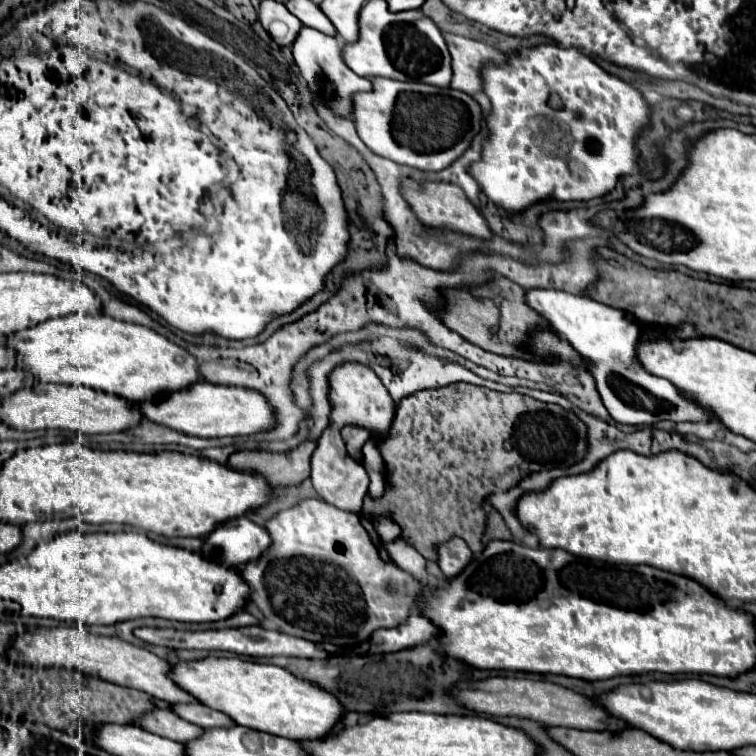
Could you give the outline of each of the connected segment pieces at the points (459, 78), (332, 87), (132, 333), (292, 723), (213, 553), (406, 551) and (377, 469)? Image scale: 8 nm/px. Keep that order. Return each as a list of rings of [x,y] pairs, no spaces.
[[[444,32],[444,40],[448,44],[450,56],[452,56],[452,82],[450,88],[452,90],[460,90],[464,94],[474,94],[480,92],[482,82],[478,80],[478,68],[490,60],[498,62],[504,60],[504,54],[498,52],[494,46],[472,40],[472,38],[464,38],[464,36],[456,36],[450,32]]]
[[[302,28],[294,40],[292,54],[296,64],[300,66],[300,72],[304,80],[308,82],[310,90],[326,104],[330,106],[338,116],[350,116],[352,114],[352,94],[356,92],[368,92],[370,82],[358,74],[354,74],[342,60],[342,46],[338,38],[326,36],[314,28]]]
[[[76,312],[62,318],[52,318],[46,322],[40,322],[38,326],[14,332],[6,336],[4,346],[16,352],[16,370],[28,372],[34,376],[34,382],[44,384],[70,384],[70,386],[88,386],[106,394],[120,396],[124,400],[148,400],[154,396],[160,396],[170,390],[182,390],[190,384],[200,382],[200,374],[196,368],[196,358],[188,354],[184,348],[172,344],[164,336],[156,334],[154,330],[122,320],[114,320],[106,314],[92,316],[86,312]]]
[[[208,656],[202,660],[178,662],[170,670],[170,680],[178,682],[178,686],[200,704],[224,712],[236,724],[290,740],[318,740],[326,736],[344,714],[344,710],[338,708],[338,700],[326,696],[326,692],[318,692],[314,684],[310,686],[306,680],[290,676],[284,668],[244,662],[240,658]]]
[[[246,516],[228,520],[220,524],[204,542],[200,554],[214,562],[224,562],[230,566],[246,564],[262,556],[262,552],[272,544],[268,530]]]
[[[399,537],[385,544],[385,548],[397,566],[412,574],[423,585],[429,585],[428,574],[425,570],[426,559],[404,539]]]
[[[370,439],[362,448],[363,464],[370,478],[370,498],[378,500],[384,494],[384,461],[377,448],[377,442]]]

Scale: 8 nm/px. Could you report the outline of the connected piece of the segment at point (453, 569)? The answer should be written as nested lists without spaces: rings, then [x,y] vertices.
[[[452,538],[450,542],[438,546],[438,566],[448,578],[458,576],[470,560],[472,560],[472,550],[462,538]]]

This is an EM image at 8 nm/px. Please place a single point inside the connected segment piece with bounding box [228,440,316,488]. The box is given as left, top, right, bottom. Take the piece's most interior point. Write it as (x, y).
(282, 469)

